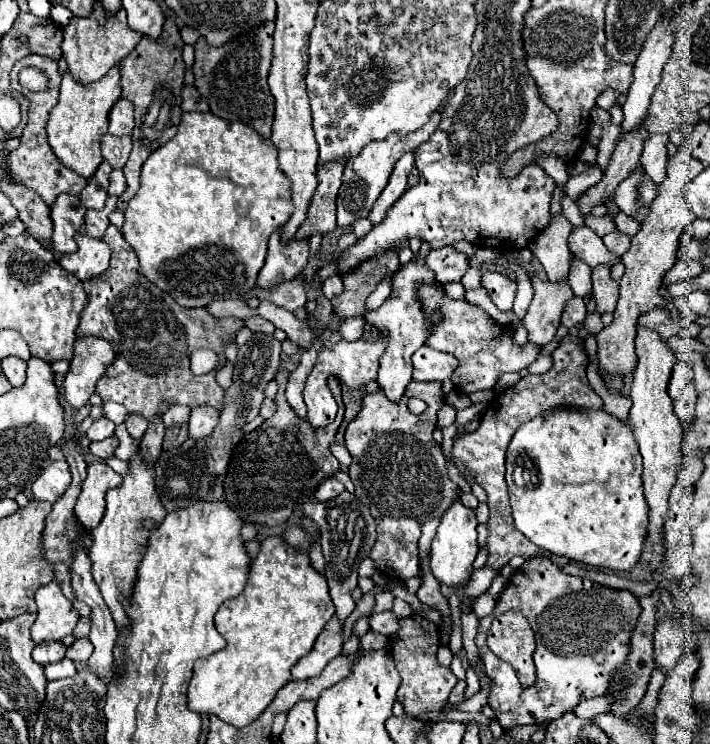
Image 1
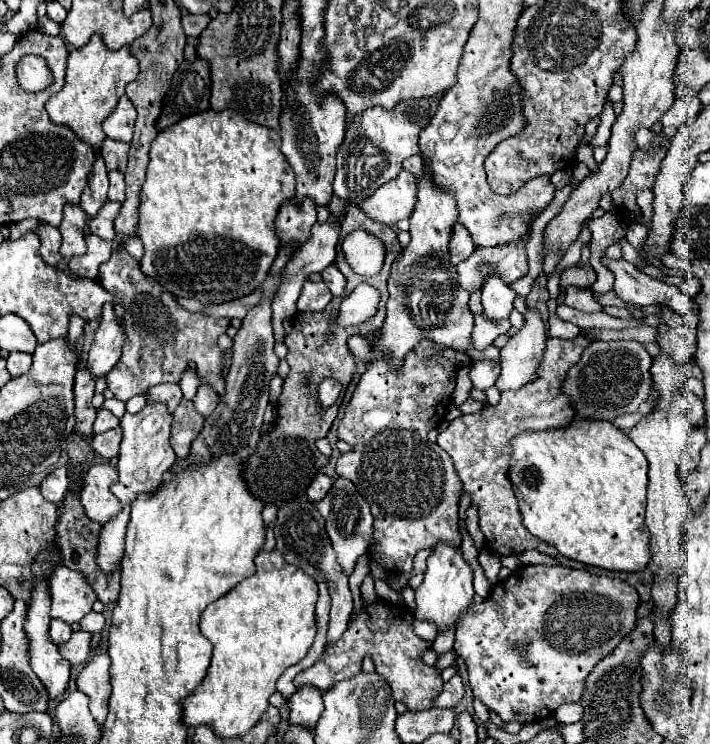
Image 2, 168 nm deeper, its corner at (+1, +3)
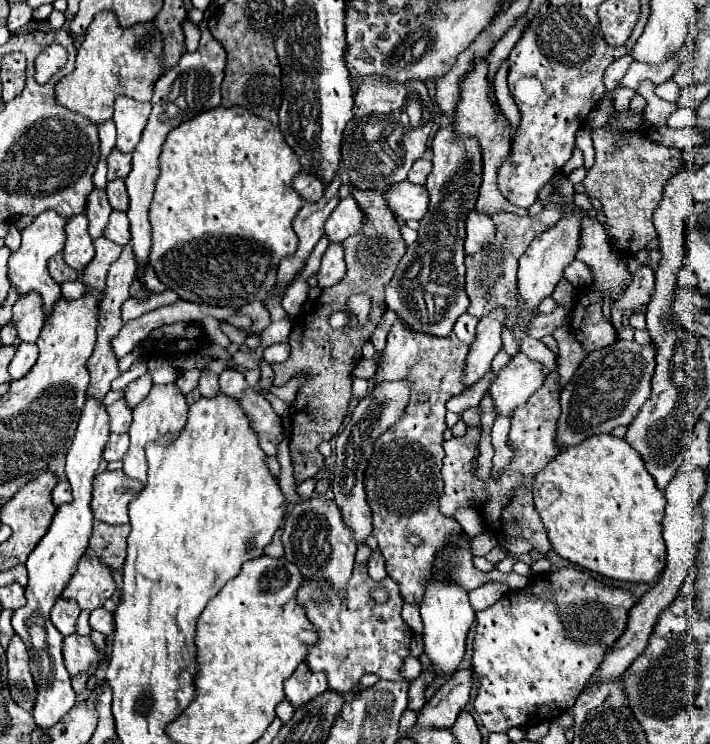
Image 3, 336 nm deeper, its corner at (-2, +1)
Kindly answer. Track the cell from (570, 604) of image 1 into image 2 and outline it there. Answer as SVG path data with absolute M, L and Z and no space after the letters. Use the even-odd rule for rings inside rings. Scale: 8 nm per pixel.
M523 565L505 581L495 583L487 599L469 607L469 613L461 617L461 625L455 631L453 649L467 663L473 693L487 709L495 711L503 721L537 723L553 715L559 705L581 699L585 677L589 677L593 667L613 653L621 639L635 627L637 607L639 595L635 587L621 579L561 565ZM517 643L525 647L523 659L515 651Z

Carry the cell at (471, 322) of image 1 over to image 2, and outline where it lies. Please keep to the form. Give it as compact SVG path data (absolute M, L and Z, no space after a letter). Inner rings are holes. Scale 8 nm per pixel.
M473 359L469 377L471 377L475 389L489 389L489 387L493 387L493 383L497 381L499 371L501 371L501 365L497 365L497 361Z

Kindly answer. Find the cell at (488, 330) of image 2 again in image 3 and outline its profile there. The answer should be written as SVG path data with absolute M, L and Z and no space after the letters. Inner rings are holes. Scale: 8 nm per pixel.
M522 333L520 339L522 339L522 353L528 355L528 359L540 363L544 375L548 375L550 371L556 369L556 355L542 341L536 341L536 339L528 337L526 333Z

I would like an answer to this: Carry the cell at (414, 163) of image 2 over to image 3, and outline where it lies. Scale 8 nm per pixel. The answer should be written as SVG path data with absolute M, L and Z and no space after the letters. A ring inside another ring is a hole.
M428 155L420 157L420 159L412 165L412 171L408 173L408 181L416 183L416 185L424 185L424 183L426 183L426 177L428 177L428 173L430 173L430 169L432 169L430 157L428 157Z

